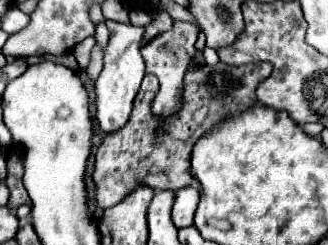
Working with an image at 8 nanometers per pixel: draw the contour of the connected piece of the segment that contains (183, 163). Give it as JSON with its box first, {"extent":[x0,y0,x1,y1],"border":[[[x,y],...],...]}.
{"extent":[95,62,271,208],"border":[[[219,62],[217,66],[193,66],[185,74],[185,90],[183,90],[183,108],[177,118],[157,118],[149,112],[151,100],[159,90],[159,82],[153,74],[145,74],[141,82],[141,90],[133,102],[133,112],[129,122],[115,134],[103,138],[99,152],[95,156],[95,200],[99,208],[109,208],[125,194],[133,192],[139,184],[147,184],[155,190],[179,190],[193,184],[189,174],[189,160],[193,144],[219,120],[229,114],[243,112],[257,102],[255,88],[271,74],[269,62],[249,64],[249,84],[243,84],[245,66],[227,66]]]}

